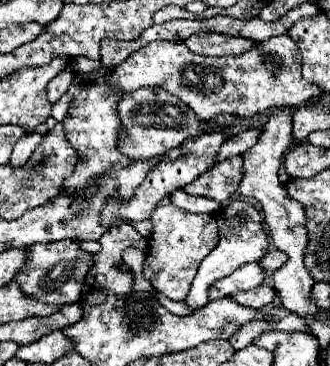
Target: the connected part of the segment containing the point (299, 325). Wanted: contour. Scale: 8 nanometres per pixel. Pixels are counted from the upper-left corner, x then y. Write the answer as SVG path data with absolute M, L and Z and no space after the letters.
M286 315L284 319L280 319L278 329L280 331L308 331L304 321L300 317L296 317L296 315Z

